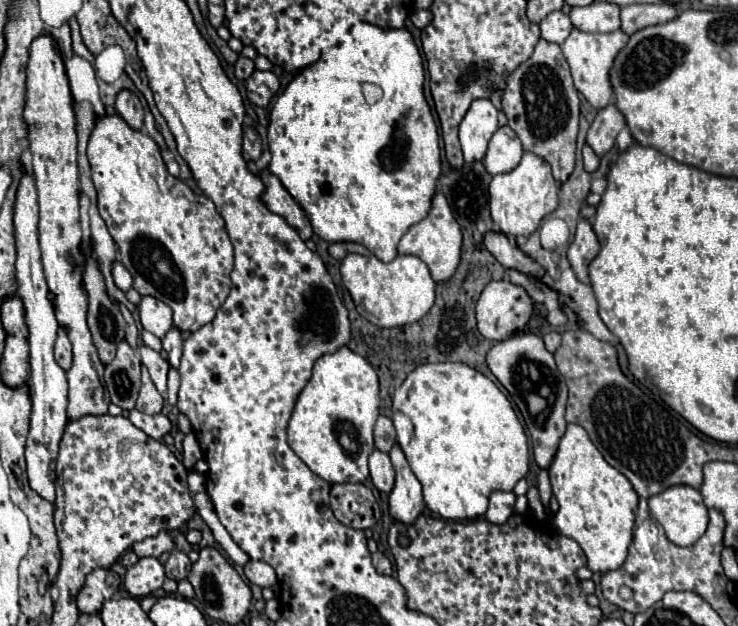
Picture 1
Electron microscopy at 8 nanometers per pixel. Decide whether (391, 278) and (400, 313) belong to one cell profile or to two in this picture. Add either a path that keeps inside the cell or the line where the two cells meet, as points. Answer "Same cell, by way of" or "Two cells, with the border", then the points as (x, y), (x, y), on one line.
Same cell, by way of (404, 298)

